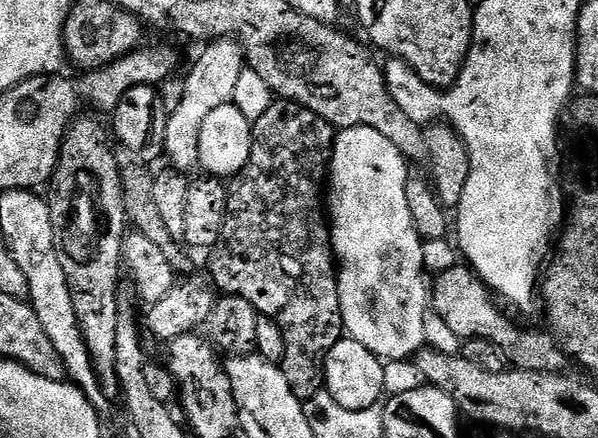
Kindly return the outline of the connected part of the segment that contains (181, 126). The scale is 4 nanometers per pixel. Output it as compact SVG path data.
M229 37L207 44L208 47L196 59L196 64L188 71L184 79L184 92L180 95L180 104L171 108L164 137L164 155L171 166L181 173L192 173L200 167L198 137L202 137L202 124L206 117L222 105L232 102L238 77L246 68L244 49L237 40Z

